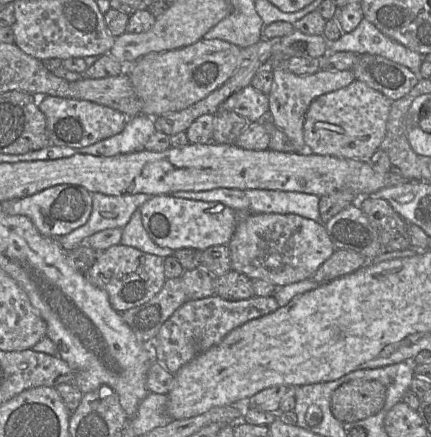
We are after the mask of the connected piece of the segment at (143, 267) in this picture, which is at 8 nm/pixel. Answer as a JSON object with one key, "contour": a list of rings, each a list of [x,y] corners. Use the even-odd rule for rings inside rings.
{"contour":[[[122,244],[98,252],[98,257],[88,269],[86,276],[92,284],[107,292],[111,306],[119,313],[152,299],[166,281],[163,257]]]}

